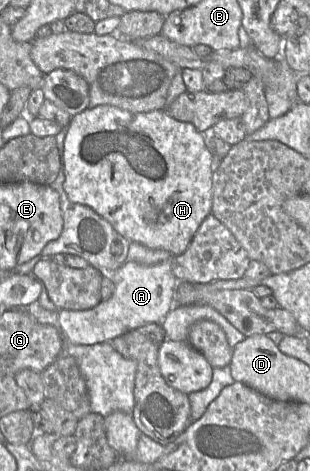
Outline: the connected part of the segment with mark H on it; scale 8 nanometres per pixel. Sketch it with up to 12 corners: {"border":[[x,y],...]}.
{"border":[[165,109],[73,116],[69,200],[183,254],[212,211],[205,135]]}

